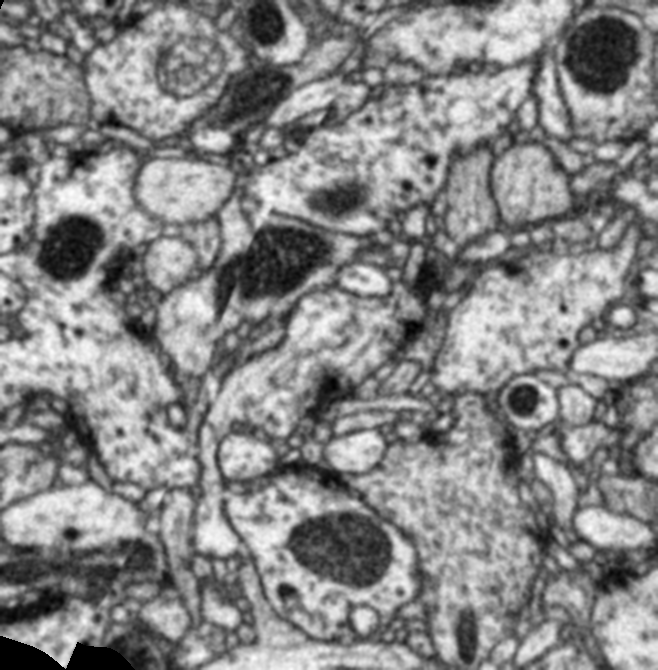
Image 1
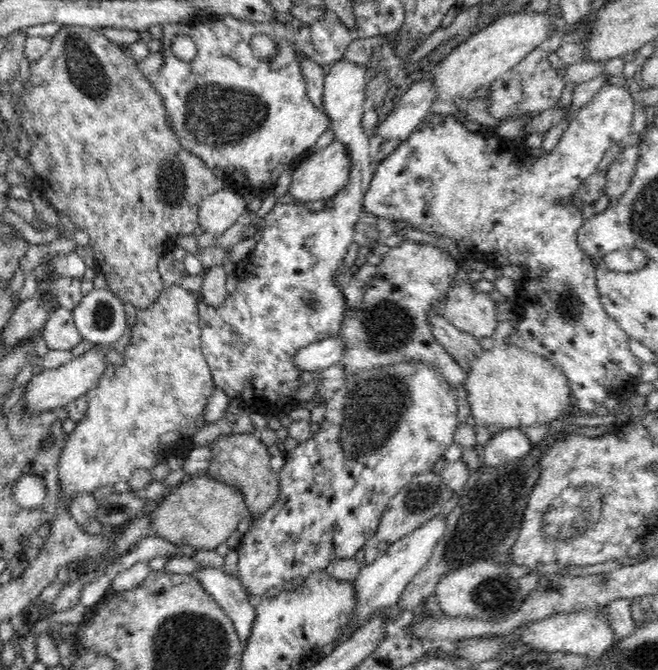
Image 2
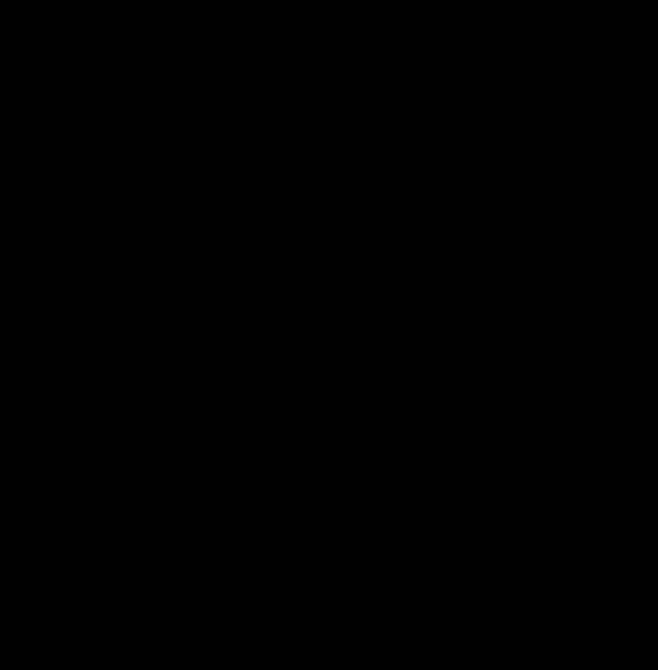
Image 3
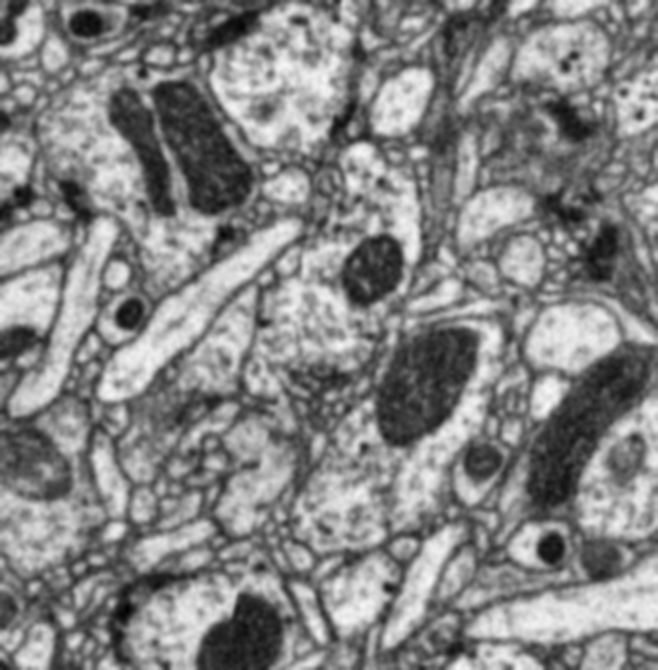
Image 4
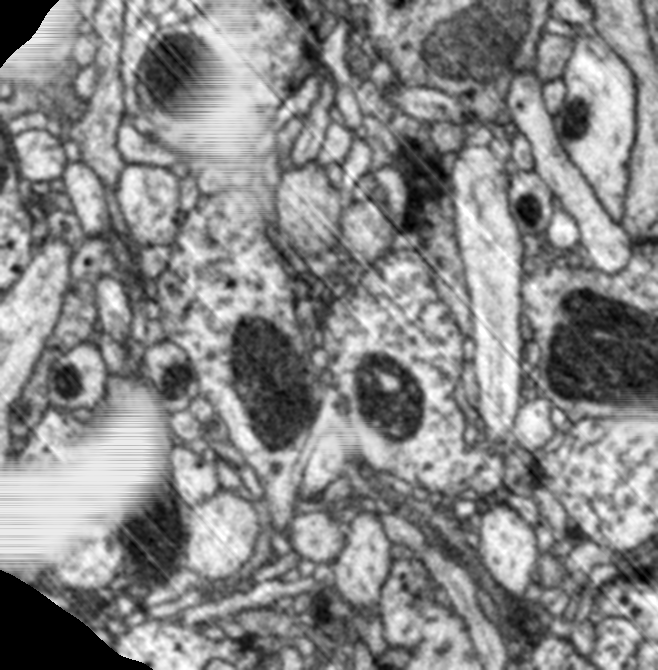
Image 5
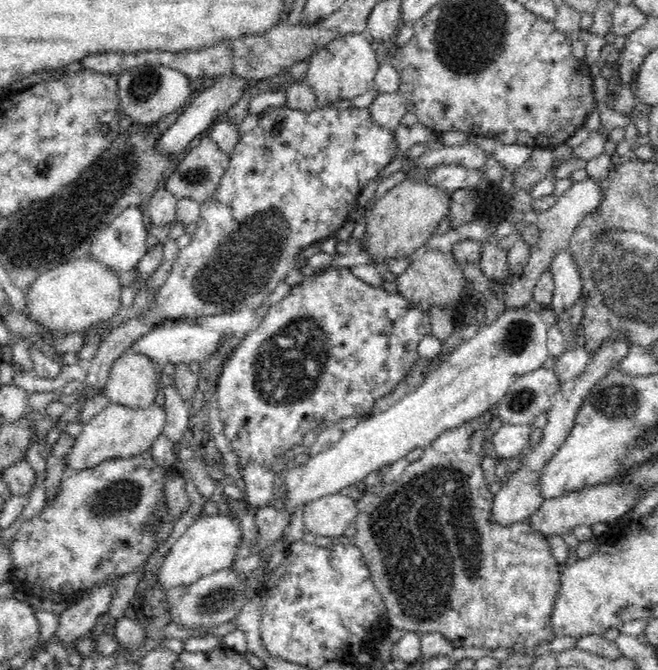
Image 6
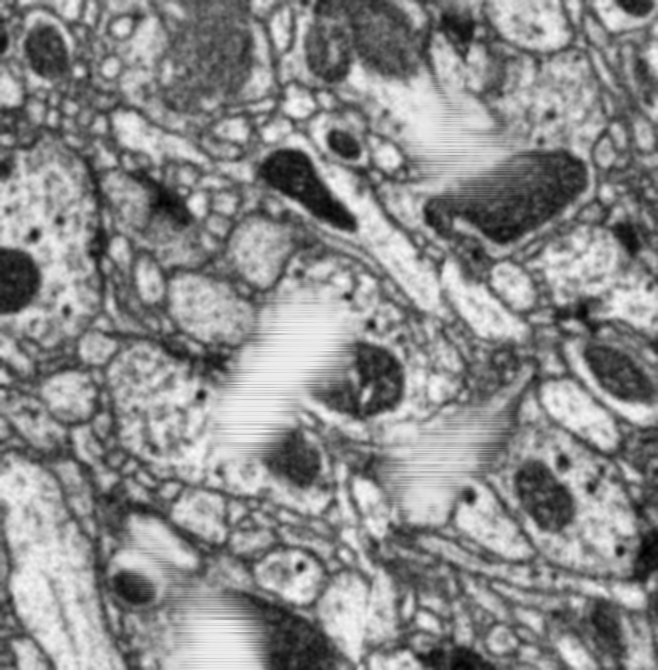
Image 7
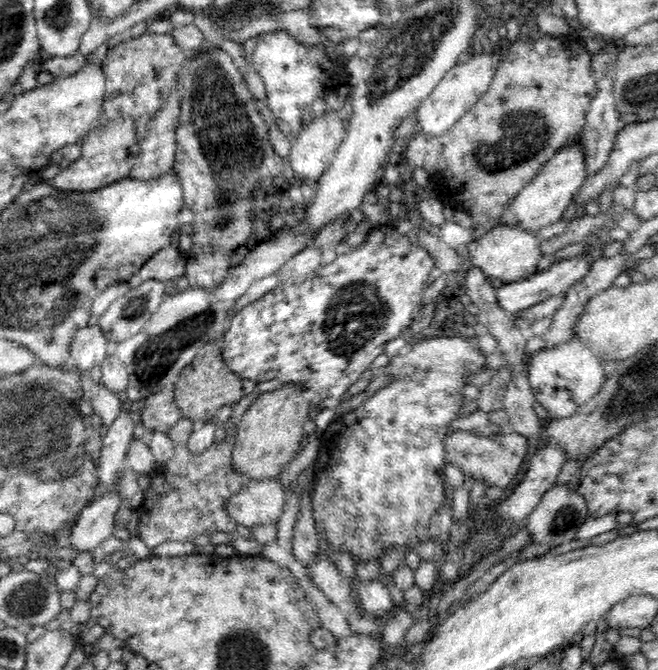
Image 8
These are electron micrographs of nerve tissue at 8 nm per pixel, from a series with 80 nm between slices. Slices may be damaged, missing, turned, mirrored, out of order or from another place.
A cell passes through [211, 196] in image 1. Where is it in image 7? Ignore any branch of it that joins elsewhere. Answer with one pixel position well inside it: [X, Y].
[353, 616]

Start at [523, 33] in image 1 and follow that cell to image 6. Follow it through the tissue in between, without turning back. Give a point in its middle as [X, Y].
[344, 67]

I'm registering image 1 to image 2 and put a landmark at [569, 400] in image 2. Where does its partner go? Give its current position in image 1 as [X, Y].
[131, 166]

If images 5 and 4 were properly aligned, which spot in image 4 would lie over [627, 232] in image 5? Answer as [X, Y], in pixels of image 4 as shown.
[84, 223]

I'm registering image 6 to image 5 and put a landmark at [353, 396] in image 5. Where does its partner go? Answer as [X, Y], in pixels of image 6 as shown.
[272, 337]

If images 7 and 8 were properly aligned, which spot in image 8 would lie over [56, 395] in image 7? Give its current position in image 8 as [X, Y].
[377, 625]

